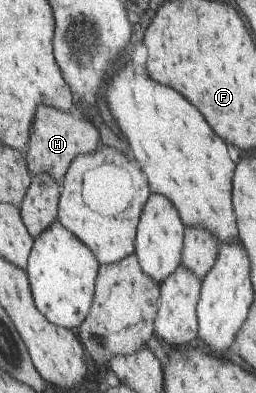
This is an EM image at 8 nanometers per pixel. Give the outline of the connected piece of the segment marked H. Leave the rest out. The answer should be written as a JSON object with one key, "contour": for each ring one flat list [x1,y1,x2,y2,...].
{"contour":[[52,106,39,109,35,117,34,133,31,135,30,149,26,153,27,163,32,175,49,173,63,184,68,170,76,157,94,152,100,141,100,131,87,116,75,110,61,110]]}

